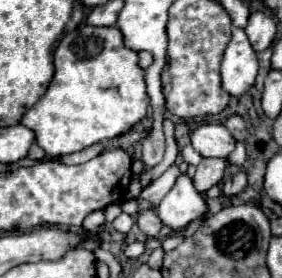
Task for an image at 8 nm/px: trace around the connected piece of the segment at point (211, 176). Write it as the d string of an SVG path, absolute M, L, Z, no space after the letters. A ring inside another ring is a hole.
M204 158L198 168L196 168L196 174L194 174L194 188L204 194L210 186L214 184L220 184L222 176L224 176L224 170L226 170L226 160L224 158Z

